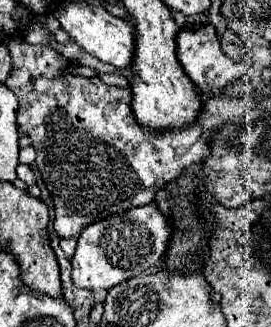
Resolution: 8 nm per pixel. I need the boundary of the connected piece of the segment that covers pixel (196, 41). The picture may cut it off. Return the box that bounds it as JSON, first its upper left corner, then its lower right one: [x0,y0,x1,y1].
[177,24,249,98]

